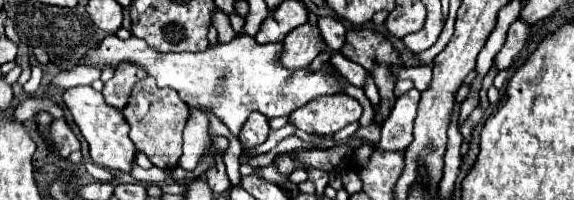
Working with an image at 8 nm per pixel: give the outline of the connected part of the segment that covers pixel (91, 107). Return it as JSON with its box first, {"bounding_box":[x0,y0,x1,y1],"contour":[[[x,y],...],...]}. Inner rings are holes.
{"bounding_box":[63,87,135,171],"contour":[[[71,87],[63,93],[63,103],[67,105],[73,121],[81,129],[81,135],[89,143],[89,153],[95,165],[105,169],[119,169],[119,171],[131,171],[131,163],[135,157],[133,141],[129,139],[129,125],[125,123],[123,115],[109,107],[101,93],[97,93],[93,87]]]}

